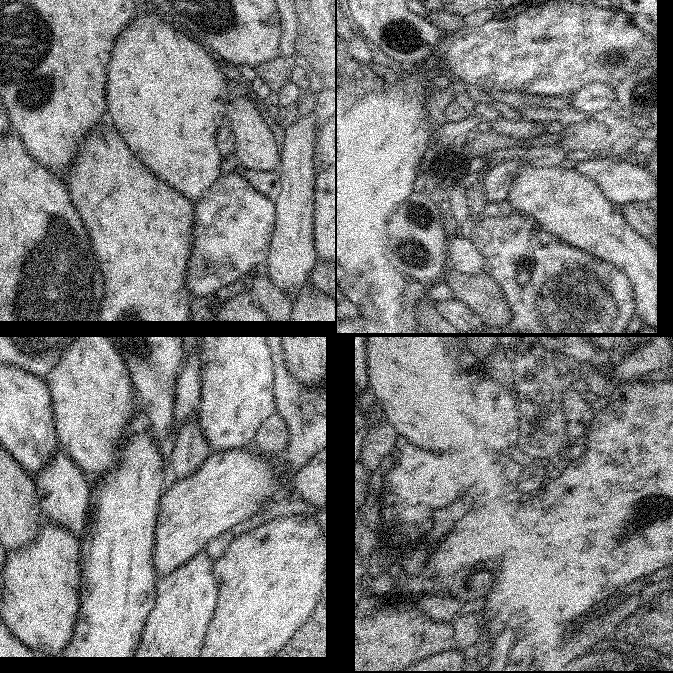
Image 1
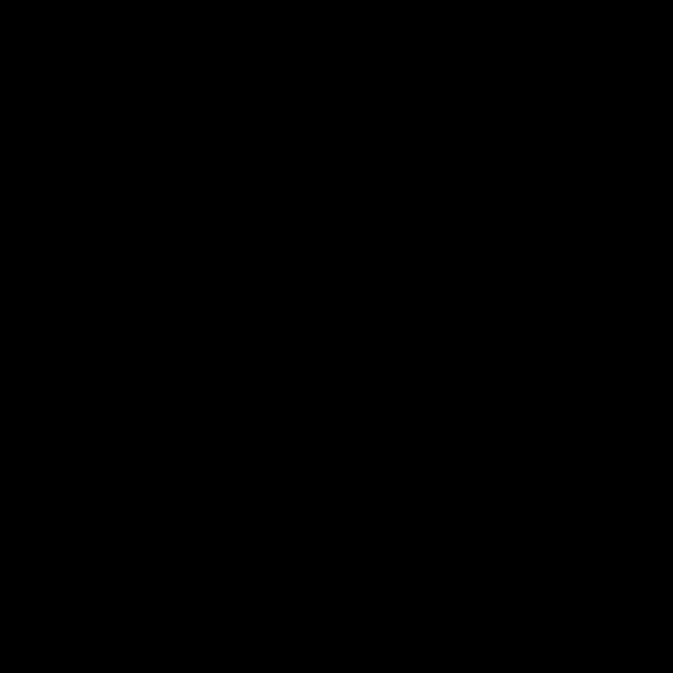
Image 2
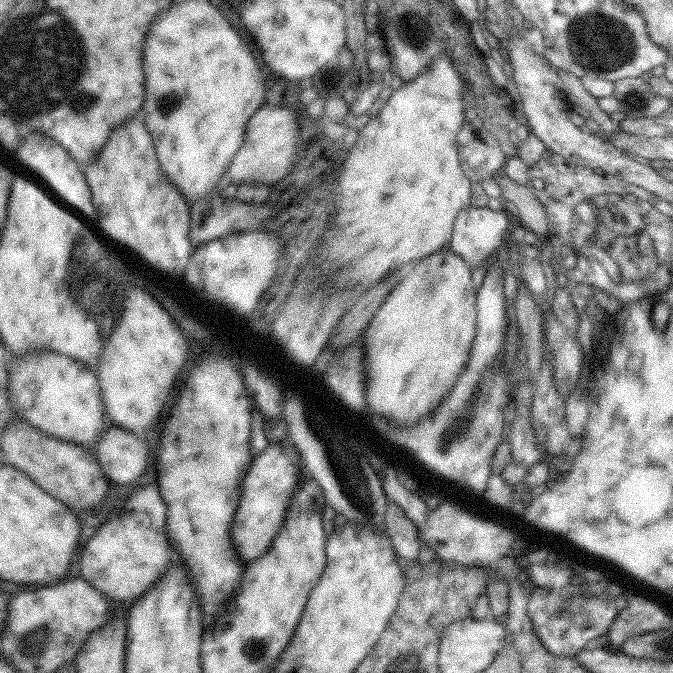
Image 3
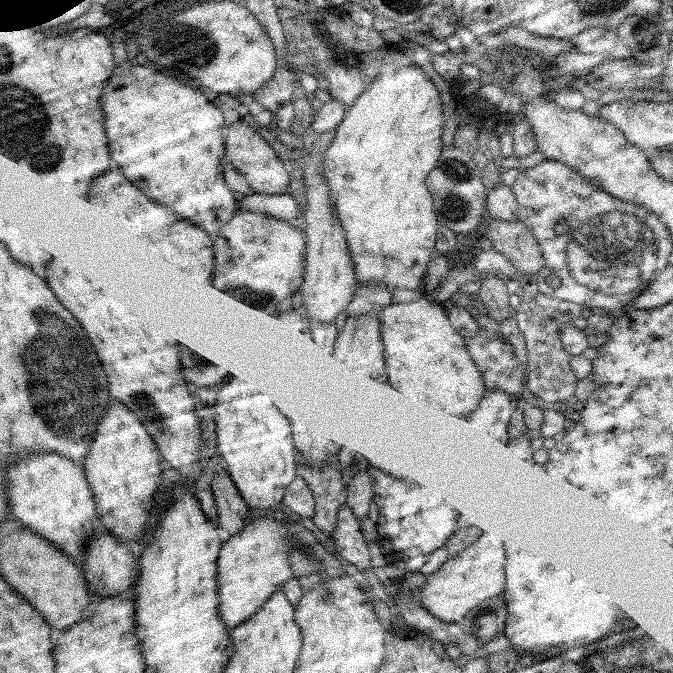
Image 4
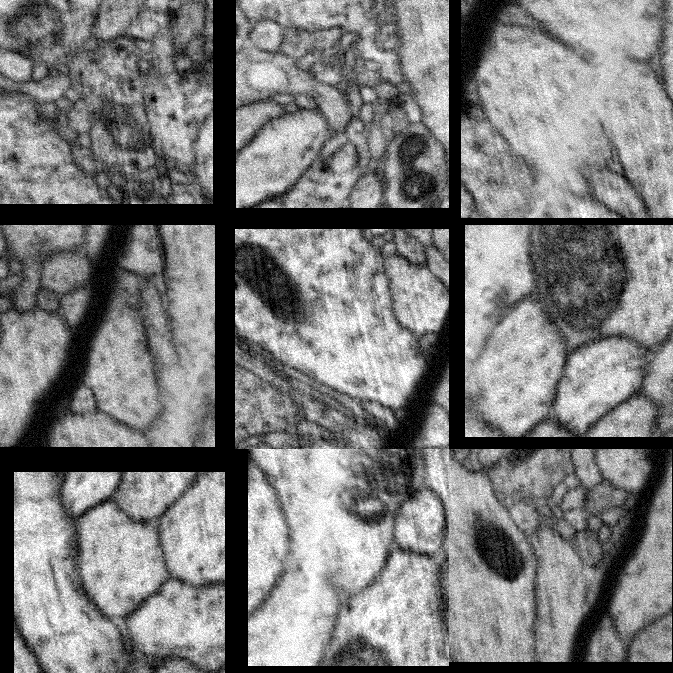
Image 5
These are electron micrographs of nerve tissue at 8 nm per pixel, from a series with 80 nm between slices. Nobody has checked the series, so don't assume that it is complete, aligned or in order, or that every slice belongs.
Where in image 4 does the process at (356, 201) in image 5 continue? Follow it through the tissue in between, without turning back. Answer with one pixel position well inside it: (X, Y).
(501, 203)

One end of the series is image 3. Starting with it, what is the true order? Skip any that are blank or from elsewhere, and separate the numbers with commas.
3, 4, 1, 5

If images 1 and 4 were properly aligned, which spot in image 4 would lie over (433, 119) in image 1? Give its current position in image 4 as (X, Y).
(448, 77)

